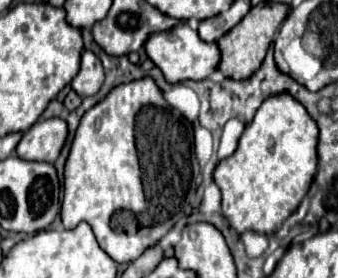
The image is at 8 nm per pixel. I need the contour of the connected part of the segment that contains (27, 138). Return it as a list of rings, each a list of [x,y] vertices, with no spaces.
[[[59,117],[39,119],[17,145],[17,157],[27,161],[47,161],[53,163],[67,137],[67,123]]]

